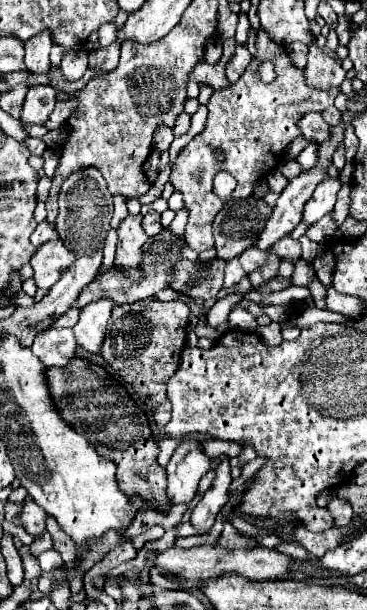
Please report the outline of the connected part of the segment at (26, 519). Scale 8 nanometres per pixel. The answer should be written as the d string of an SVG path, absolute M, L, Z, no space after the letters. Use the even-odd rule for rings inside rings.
M27 499L27 501L23 503L19 517L21 517L21 527L23 527L29 535L37 537L37 535L45 533L47 513L45 513L33 499Z

